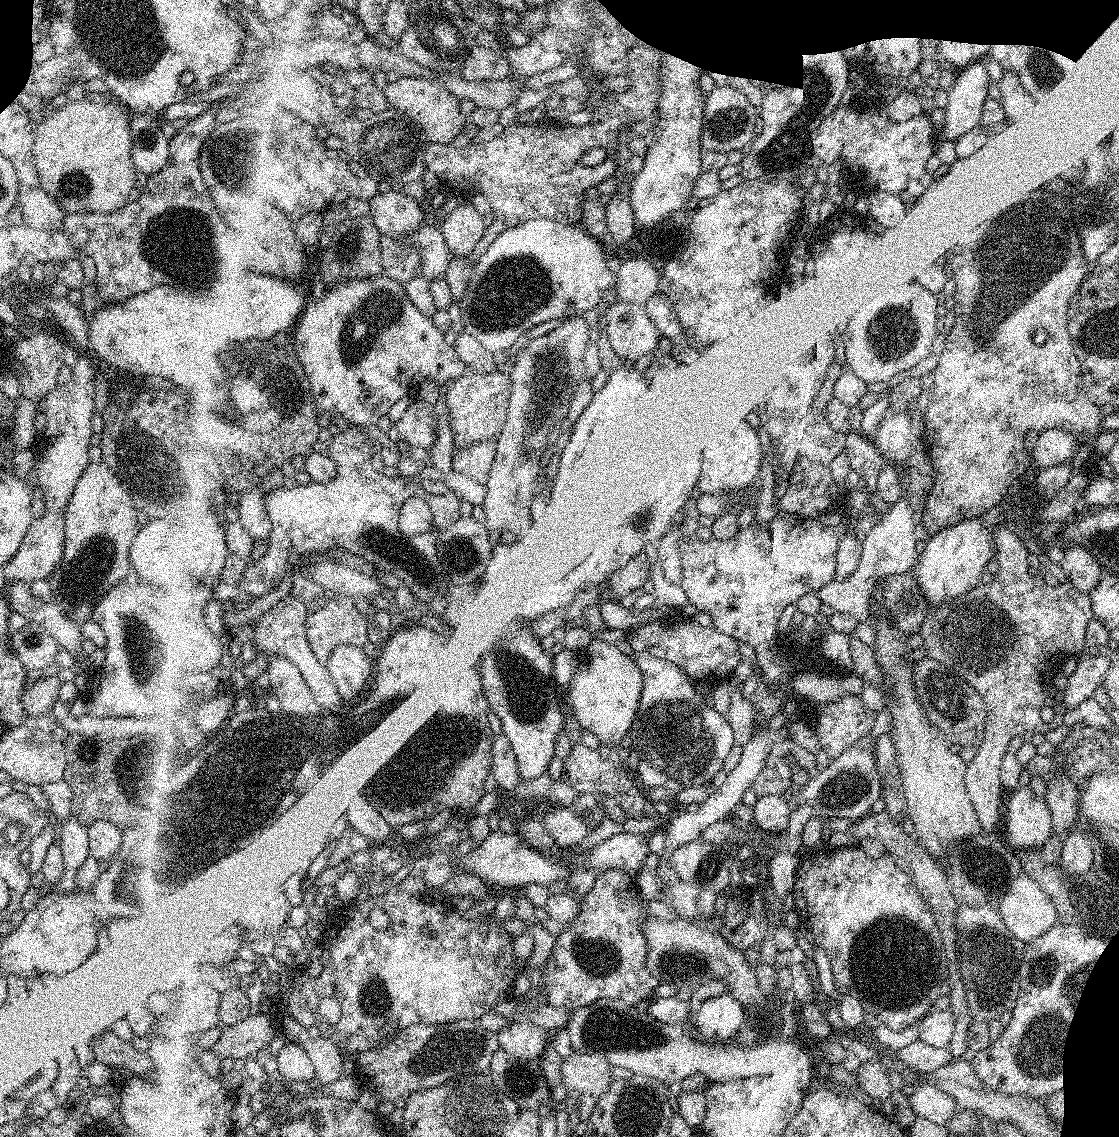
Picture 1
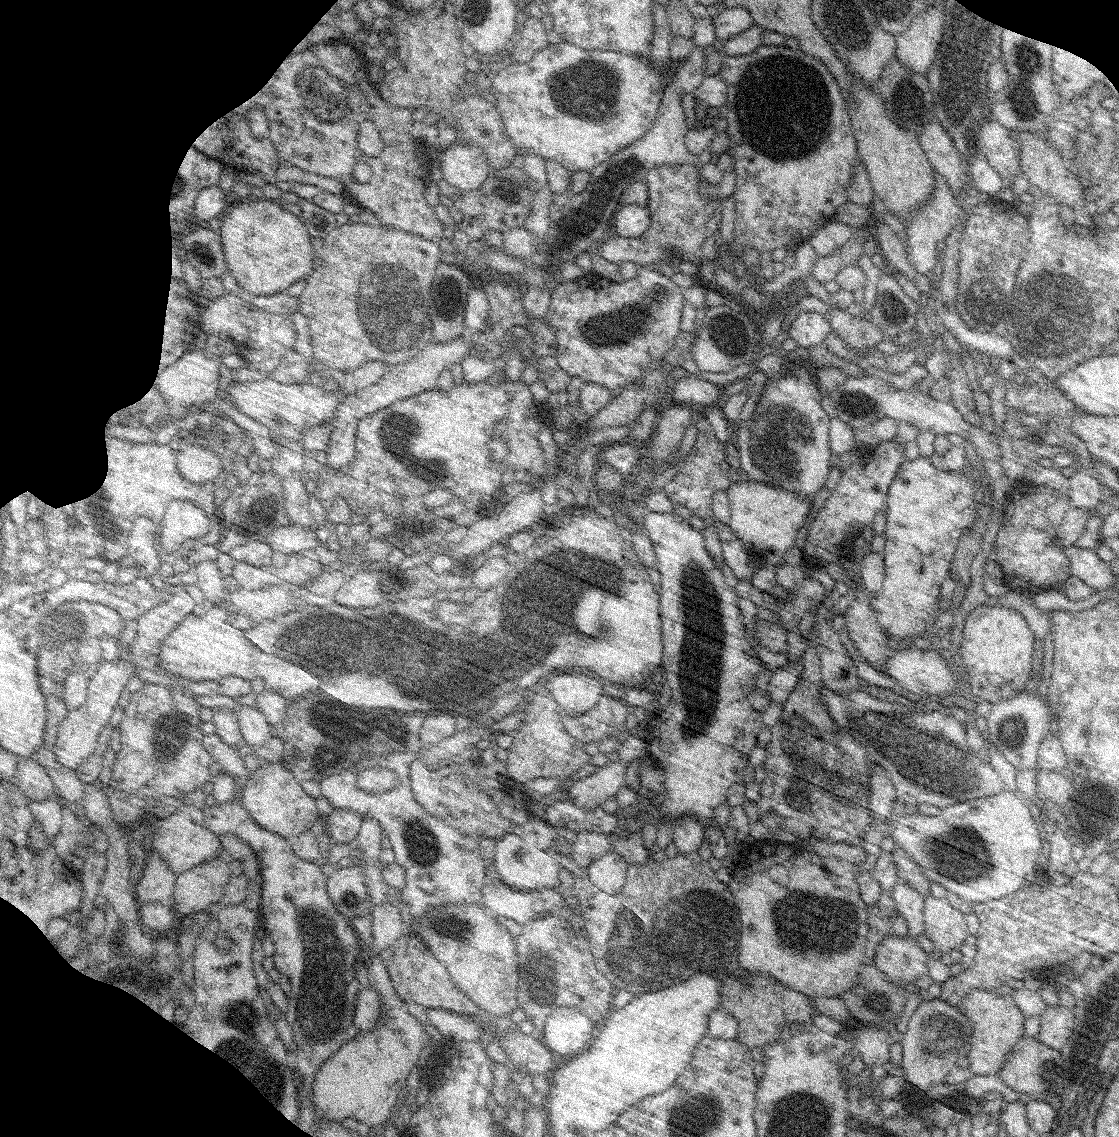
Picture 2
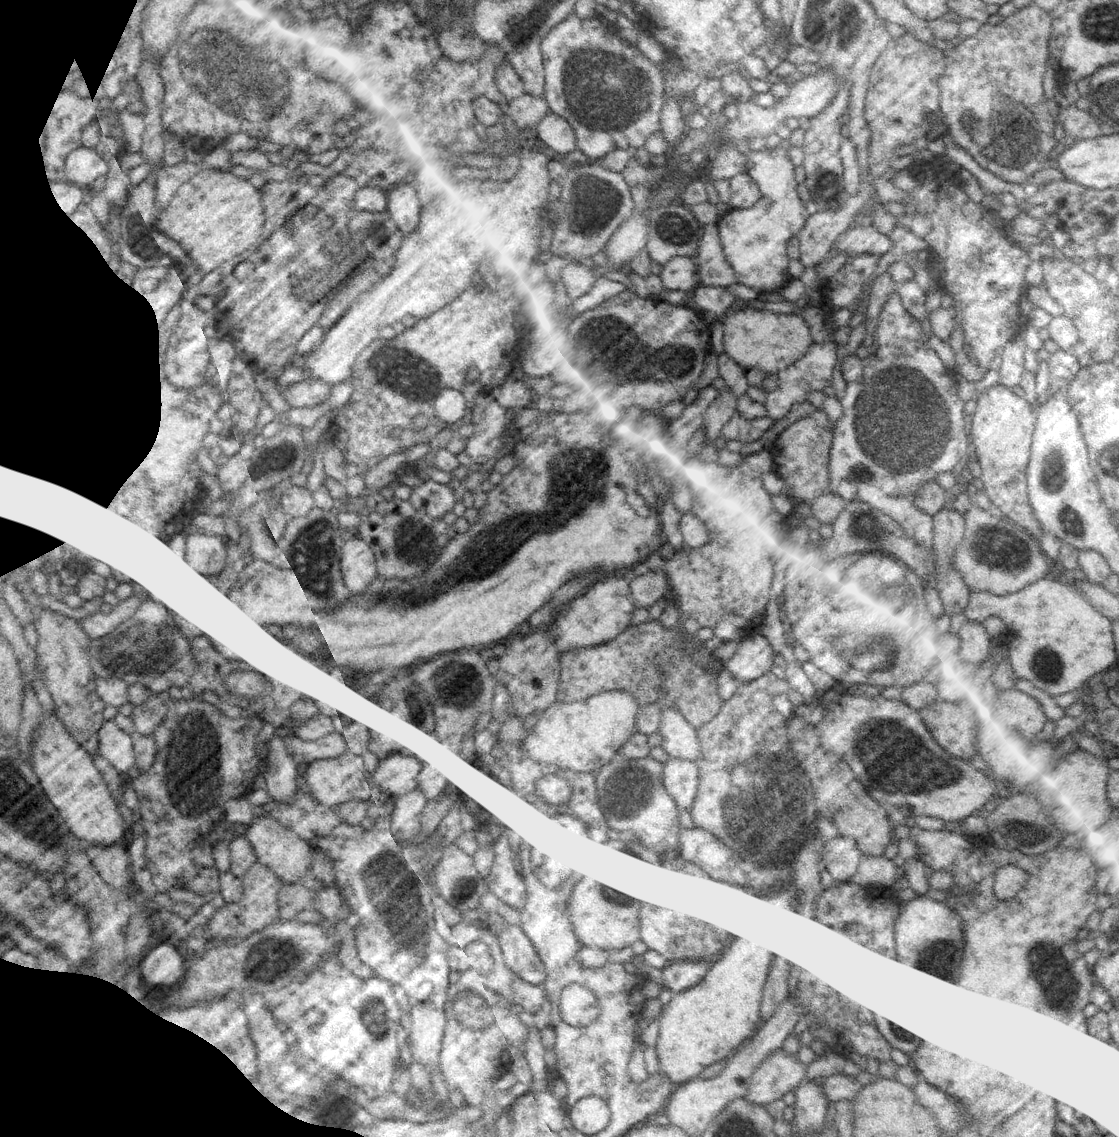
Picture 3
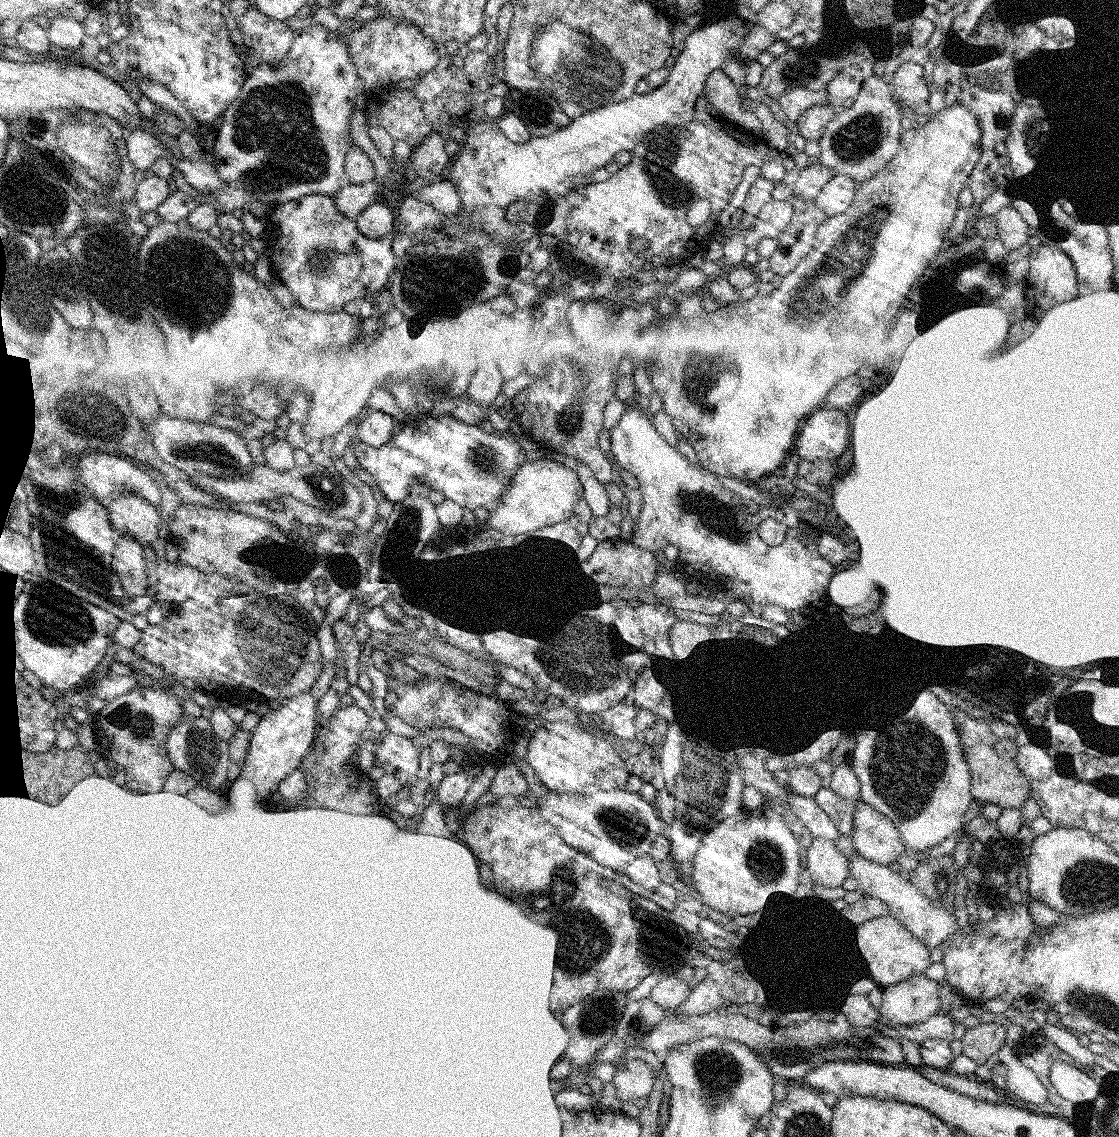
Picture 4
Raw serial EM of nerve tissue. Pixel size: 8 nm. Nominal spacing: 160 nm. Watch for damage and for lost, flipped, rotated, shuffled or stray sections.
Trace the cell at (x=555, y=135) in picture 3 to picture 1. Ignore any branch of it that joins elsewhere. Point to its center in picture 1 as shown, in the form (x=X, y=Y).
(x=719, y=1018)

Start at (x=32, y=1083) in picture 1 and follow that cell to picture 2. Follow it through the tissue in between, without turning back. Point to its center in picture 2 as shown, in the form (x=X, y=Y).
(x=64, y=628)

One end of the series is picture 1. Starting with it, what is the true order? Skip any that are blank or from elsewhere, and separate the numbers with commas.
1, 2, 4, 3

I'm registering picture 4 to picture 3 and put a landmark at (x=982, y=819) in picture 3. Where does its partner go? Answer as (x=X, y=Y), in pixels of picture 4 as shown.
(x=943, y=877)

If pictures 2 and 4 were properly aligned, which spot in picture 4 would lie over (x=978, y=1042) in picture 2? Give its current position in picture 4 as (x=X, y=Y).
(x=916, y=959)

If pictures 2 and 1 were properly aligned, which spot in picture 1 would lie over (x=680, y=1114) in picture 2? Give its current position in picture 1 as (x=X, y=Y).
(x=156, y=254)

